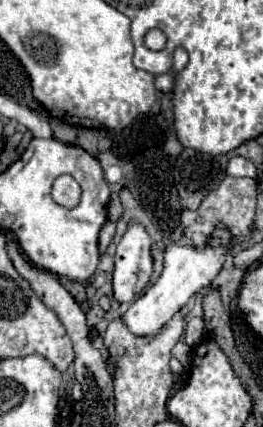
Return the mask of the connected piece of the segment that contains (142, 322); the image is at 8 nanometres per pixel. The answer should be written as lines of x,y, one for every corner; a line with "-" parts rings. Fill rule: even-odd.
218,229
206,247
196,249
196,247
170,245
164,253
164,271
162,271
160,279
136,303
132,303
130,309
122,315
122,321
130,329
130,333
134,333
138,337
156,335
172,319
172,315
188,303
188,299
194,293
208,287
222,269
228,241
230,241
228,231

